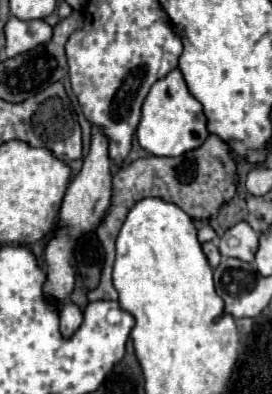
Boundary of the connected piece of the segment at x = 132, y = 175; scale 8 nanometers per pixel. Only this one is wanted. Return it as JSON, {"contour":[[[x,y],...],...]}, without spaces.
{"contour":[[[209,135],[209,139],[199,149],[189,151],[181,157],[143,157],[115,171],[111,205],[101,225],[97,227],[97,237],[105,249],[105,265],[99,287],[89,291],[89,301],[99,301],[99,299],[117,301],[117,291],[111,283],[111,271],[115,261],[115,239],[133,203],[137,203],[143,197],[161,197],[181,207],[191,219],[209,219],[215,217],[221,205],[225,205],[235,195],[235,189],[237,189],[237,165],[233,161],[229,145],[217,135]]]}

